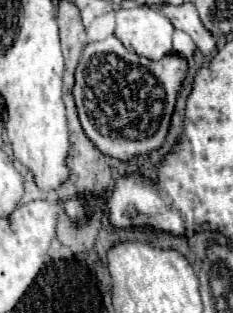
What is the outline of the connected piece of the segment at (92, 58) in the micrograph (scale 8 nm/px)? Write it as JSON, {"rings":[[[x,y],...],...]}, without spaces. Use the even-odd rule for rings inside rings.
{"rings":[[[116,36],[90,42],[76,68],[74,100],[84,134],[94,146],[116,160],[128,162],[158,150],[168,136],[178,92],[188,76],[188,62],[168,54],[154,62],[124,48]]]}

